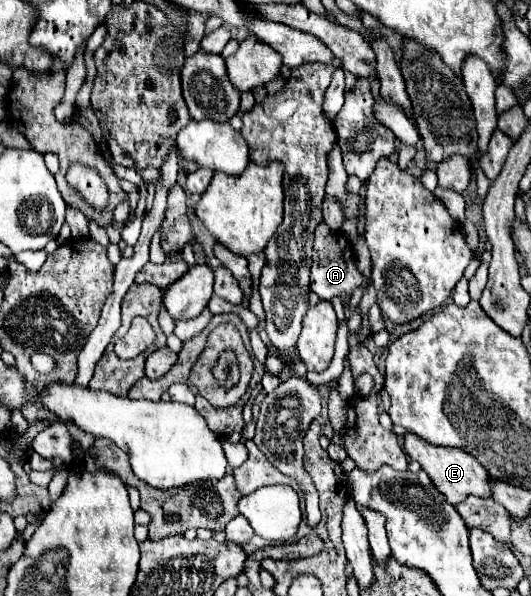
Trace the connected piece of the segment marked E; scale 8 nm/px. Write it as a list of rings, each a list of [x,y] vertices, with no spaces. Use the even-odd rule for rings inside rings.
[[[410,432],[404,436],[404,450],[406,450],[406,454],[412,460],[420,462],[422,470],[430,476],[430,480],[434,482],[434,486],[438,488],[438,492],[444,494],[446,502],[450,502],[452,506],[458,506],[470,494],[472,496],[480,496],[480,498],[492,498],[492,494],[490,494],[490,476],[478,464],[478,460],[474,456],[466,454],[464,450],[432,446],[426,440],[422,440],[422,438],[418,438],[416,434],[410,434]]]

